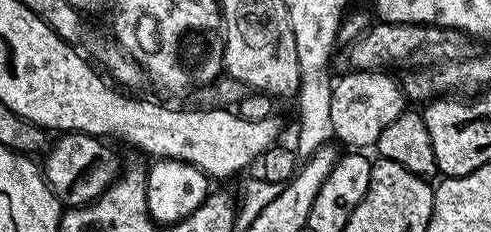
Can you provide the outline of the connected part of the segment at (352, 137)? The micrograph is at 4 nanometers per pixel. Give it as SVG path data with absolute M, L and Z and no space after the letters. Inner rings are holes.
M354 70L346 73L334 81L331 90L331 109L333 110L333 130L335 140L340 145L348 144L351 150L367 150L381 138L381 130L397 118L405 110L405 97L398 79L387 76L386 71L356 72Z

